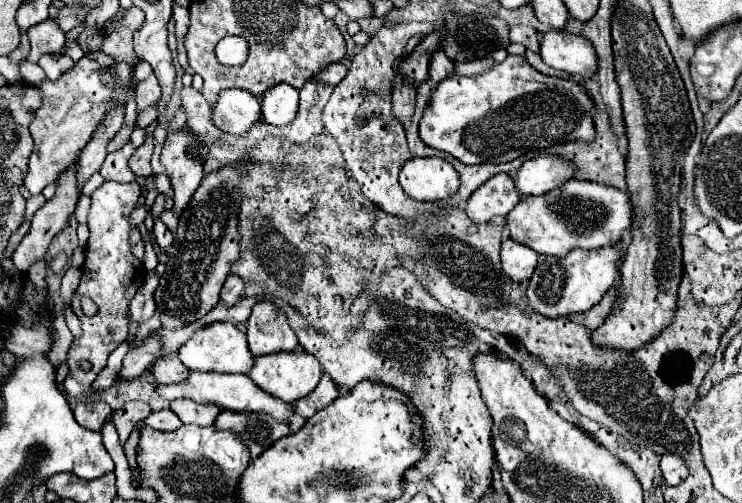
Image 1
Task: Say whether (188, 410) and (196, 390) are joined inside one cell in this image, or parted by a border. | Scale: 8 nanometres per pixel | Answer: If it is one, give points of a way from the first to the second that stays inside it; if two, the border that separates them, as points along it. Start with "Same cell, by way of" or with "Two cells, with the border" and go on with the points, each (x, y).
Two cells, with the border (170, 402), (176, 399), (186, 398), (191, 399), (196, 403), (214, 404), (218, 407), (221, 407), (223, 410)

